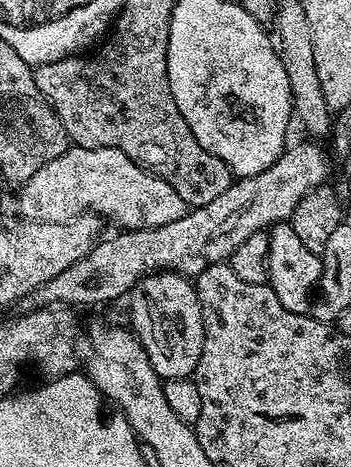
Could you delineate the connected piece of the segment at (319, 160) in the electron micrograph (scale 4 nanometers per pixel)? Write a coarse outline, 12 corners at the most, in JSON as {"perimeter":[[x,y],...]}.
{"perimeter":[[287,147],[176,222],[115,231],[20,302],[110,304],[159,270],[196,278],[327,183]]}

